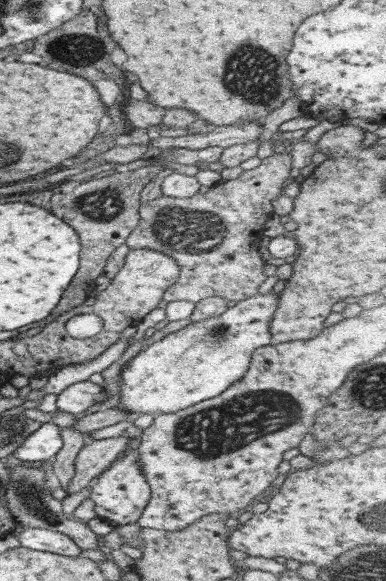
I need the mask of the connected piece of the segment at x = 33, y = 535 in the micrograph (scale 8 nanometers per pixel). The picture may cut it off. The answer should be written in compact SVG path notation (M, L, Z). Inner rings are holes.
M23 526L23 530L17 535L17 540L21 547L35 551L56 553L67 557L81 555L79 546L75 545L70 537L58 531Z

